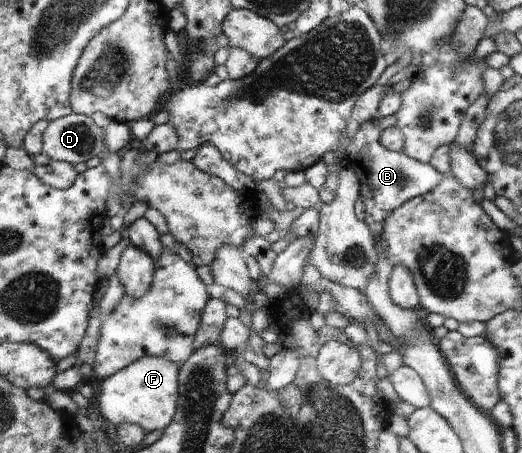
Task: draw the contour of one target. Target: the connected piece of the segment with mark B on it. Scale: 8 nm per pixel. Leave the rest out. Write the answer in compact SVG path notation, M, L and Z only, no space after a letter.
M373 121L367 123L356 132L343 155L343 160L344 164L355 172L359 181L359 198L366 209L363 222L371 234L378 238L382 233L385 217L391 211L416 196L431 192L448 174L441 174L429 163L409 158L403 151L388 151L379 142L381 130L374 126L375 124Z

